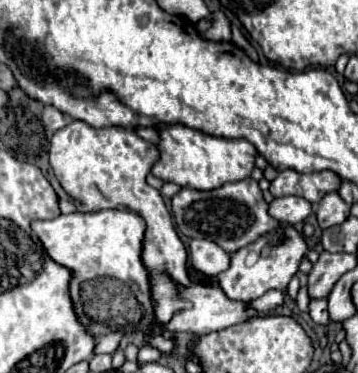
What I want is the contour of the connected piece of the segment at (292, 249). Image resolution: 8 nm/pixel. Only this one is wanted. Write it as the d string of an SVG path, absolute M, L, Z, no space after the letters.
M280 224L276 230L262 234L252 244L230 254L230 268L220 272L216 278L220 288L230 300L254 300L268 290L286 290L292 276L298 272L302 258L308 254L308 244L302 232L290 224Z

